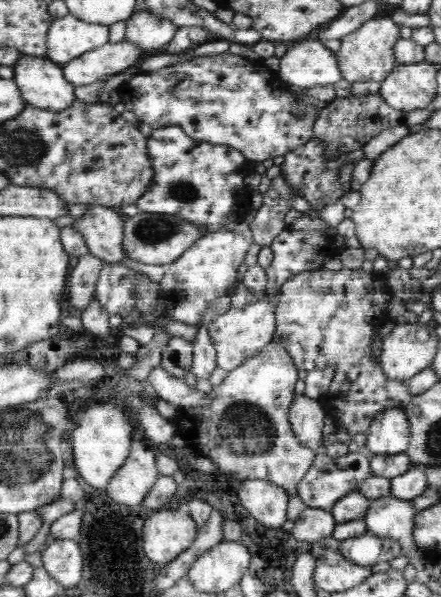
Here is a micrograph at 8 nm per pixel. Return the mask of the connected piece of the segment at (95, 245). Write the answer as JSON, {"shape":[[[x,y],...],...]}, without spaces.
{"shape":[[[91,205],[84,215],[75,219],[72,227],[82,233],[90,253],[106,263],[118,263],[126,257],[122,247],[124,222],[121,212]]]}

